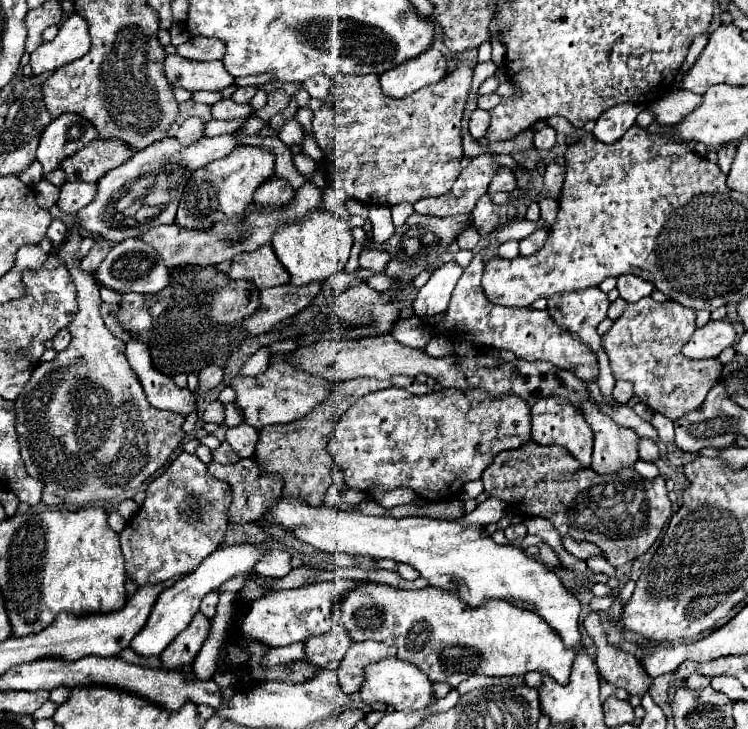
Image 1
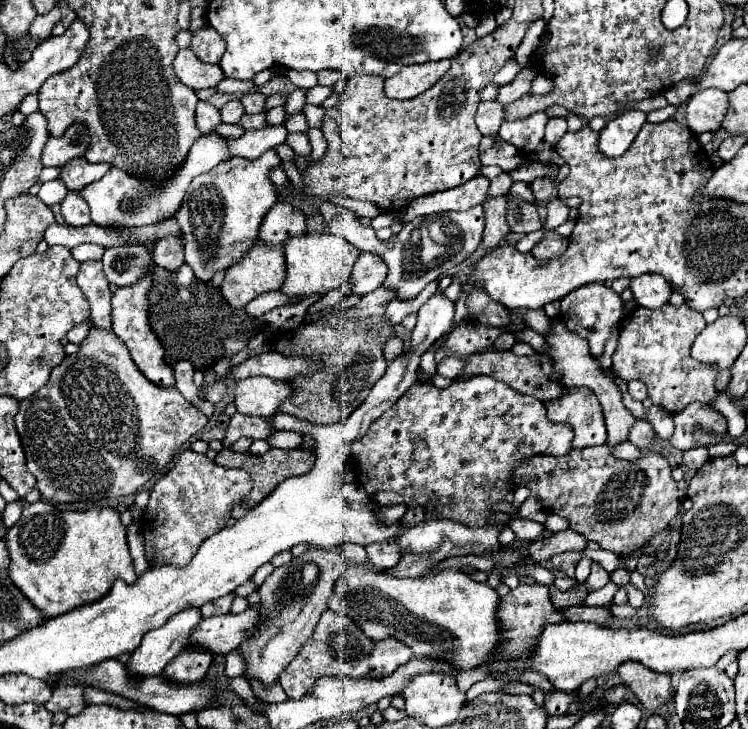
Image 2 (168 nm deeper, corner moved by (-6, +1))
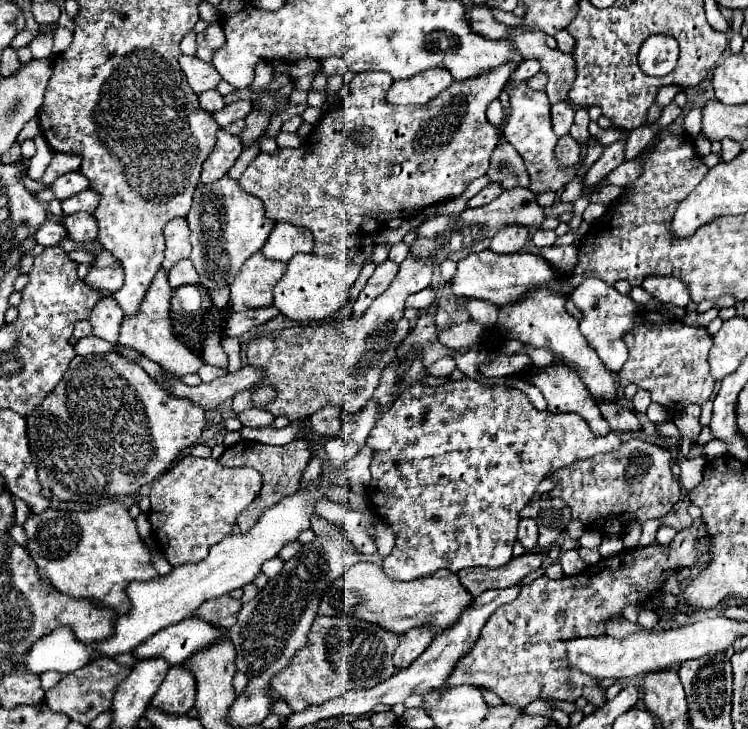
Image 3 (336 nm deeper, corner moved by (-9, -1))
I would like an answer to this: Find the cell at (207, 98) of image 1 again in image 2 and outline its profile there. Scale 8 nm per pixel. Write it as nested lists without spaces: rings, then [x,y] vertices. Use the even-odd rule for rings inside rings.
[[[225,78],[217,84],[217,88],[219,88],[219,92],[225,92],[225,94],[247,94],[255,88],[255,84],[253,84],[253,80],[229,80],[229,78]]]

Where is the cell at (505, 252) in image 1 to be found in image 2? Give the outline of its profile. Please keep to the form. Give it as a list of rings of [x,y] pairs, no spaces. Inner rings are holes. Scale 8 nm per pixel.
[[[541,230],[541,232],[531,232],[531,234],[525,234],[521,240],[519,240],[519,244],[517,244],[517,250],[519,252],[531,252],[531,248],[537,244],[537,242],[541,242],[545,238],[545,232]]]

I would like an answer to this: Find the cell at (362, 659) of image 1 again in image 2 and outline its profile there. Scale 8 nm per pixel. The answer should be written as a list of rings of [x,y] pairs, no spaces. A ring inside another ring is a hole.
[[[393,638],[381,640],[381,642],[375,644],[373,656],[369,660],[371,662],[371,676],[373,678],[389,676],[389,674],[395,672],[397,666],[405,664],[411,656],[413,656],[413,652],[409,652],[407,644],[393,640]]]

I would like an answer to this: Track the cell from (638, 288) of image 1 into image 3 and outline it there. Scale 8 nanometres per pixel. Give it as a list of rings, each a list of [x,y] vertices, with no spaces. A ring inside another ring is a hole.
[[[652,276],[652,278],[646,278],[642,282],[642,288],[652,298],[656,298],[662,304],[672,302],[672,304],[684,308],[690,302],[686,286],[678,278],[674,278],[674,276]]]

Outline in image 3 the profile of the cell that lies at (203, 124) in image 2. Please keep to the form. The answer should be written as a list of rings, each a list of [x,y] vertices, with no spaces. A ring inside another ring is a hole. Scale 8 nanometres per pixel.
[[[216,90],[202,92],[198,96],[198,100],[200,100],[200,108],[206,110],[206,112],[210,112],[210,114],[214,114],[214,112],[218,112],[218,110],[224,108],[224,98]]]

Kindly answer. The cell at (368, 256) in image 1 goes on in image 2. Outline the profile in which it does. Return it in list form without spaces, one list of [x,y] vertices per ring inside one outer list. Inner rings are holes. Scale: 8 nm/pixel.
[[[363,252],[353,268],[353,294],[365,296],[373,290],[377,290],[379,286],[383,286],[385,276],[387,276],[387,264],[377,256],[377,254],[369,254]]]

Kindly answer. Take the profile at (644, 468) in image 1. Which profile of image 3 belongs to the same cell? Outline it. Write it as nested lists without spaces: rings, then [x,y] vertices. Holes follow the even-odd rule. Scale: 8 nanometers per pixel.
[[[466,378],[466,380],[450,380],[438,388],[432,386],[422,386],[420,382],[410,384],[410,388],[406,388],[400,398],[394,400],[394,404],[390,406],[390,410],[384,412],[384,416],[376,422],[376,426],[372,428],[368,442],[366,442],[374,456],[372,456],[372,464],[370,464],[370,472],[372,472],[372,482],[368,486],[368,502],[370,502],[370,510],[376,516],[386,518],[388,524],[392,524],[394,532],[396,532],[396,546],[390,552],[388,558],[384,558],[382,568],[388,574],[388,578],[394,580],[416,580],[416,578],[424,578],[434,574],[440,568],[448,568],[452,572],[458,572],[462,568],[472,568],[472,566],[484,566],[484,568],[500,568],[504,564],[510,562],[512,558],[512,546],[516,542],[516,526],[520,520],[520,510],[526,506],[526,502],[536,494],[536,486],[554,470],[570,466],[576,460],[584,460],[584,458],[592,458],[596,454],[604,454],[604,452],[612,452],[618,450],[622,440],[610,432],[608,436],[594,436],[588,430],[588,424],[576,416],[576,414],[552,414],[552,412],[540,412],[532,406],[530,398],[518,390],[518,388],[506,388],[506,386],[482,386],[480,382]]]

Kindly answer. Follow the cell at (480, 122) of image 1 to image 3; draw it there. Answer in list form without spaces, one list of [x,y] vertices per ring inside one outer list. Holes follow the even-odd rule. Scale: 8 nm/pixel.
[[[494,100],[494,102],[488,106],[486,116],[488,116],[488,122],[490,122],[494,128],[502,126],[502,122],[504,122],[504,118],[506,118],[506,112],[504,112],[502,102],[500,102],[500,100]]]

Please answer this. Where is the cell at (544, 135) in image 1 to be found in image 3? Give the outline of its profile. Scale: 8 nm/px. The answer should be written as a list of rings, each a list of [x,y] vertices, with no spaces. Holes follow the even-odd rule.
[[[556,102],[552,106],[552,128],[554,128],[554,134],[558,138],[570,132],[572,120],[574,120],[574,108],[572,106],[568,106],[564,102]]]

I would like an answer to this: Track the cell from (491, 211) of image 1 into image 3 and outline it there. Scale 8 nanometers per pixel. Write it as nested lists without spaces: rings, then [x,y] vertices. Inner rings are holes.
[[[508,224],[496,232],[496,236],[490,242],[490,250],[494,250],[496,254],[510,254],[516,250],[522,250],[526,240],[528,240],[528,228],[526,226]]]

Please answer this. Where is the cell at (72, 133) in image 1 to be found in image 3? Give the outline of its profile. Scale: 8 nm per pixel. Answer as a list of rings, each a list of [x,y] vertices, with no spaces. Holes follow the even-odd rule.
[[[54,152],[54,154],[52,154],[52,160],[50,160],[50,164],[48,164],[48,168],[46,168],[44,176],[42,176],[42,180],[44,180],[46,184],[52,184],[58,176],[62,176],[62,174],[66,174],[66,172],[72,172],[72,170],[78,170],[78,168],[80,168],[80,162],[82,162],[80,154]]]

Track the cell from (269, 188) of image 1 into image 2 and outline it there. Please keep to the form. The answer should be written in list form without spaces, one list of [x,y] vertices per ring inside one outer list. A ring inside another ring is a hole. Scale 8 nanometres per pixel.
[[[275,204],[261,224],[259,240],[267,246],[277,246],[301,234],[305,234],[305,214],[297,212],[293,204]]]

